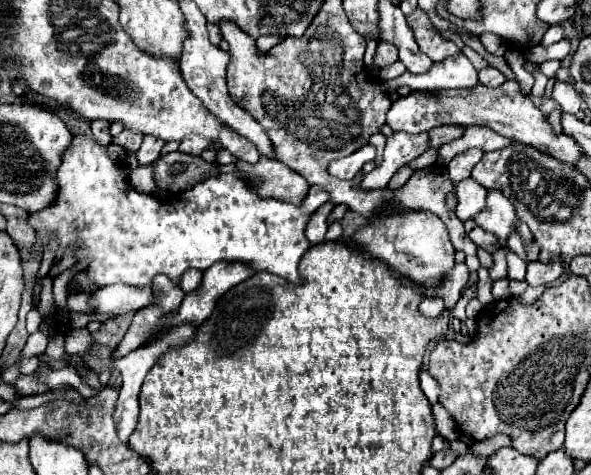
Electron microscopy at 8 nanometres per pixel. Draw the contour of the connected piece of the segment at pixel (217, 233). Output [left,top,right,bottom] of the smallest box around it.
[26,134,328,288]

